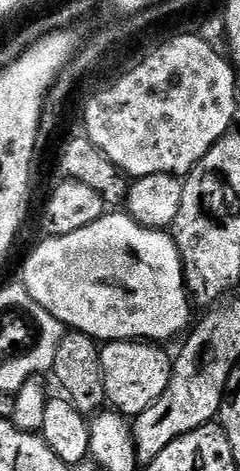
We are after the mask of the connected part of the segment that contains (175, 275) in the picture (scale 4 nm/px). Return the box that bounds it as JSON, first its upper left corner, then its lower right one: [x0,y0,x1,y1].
[20,212,194,344]

